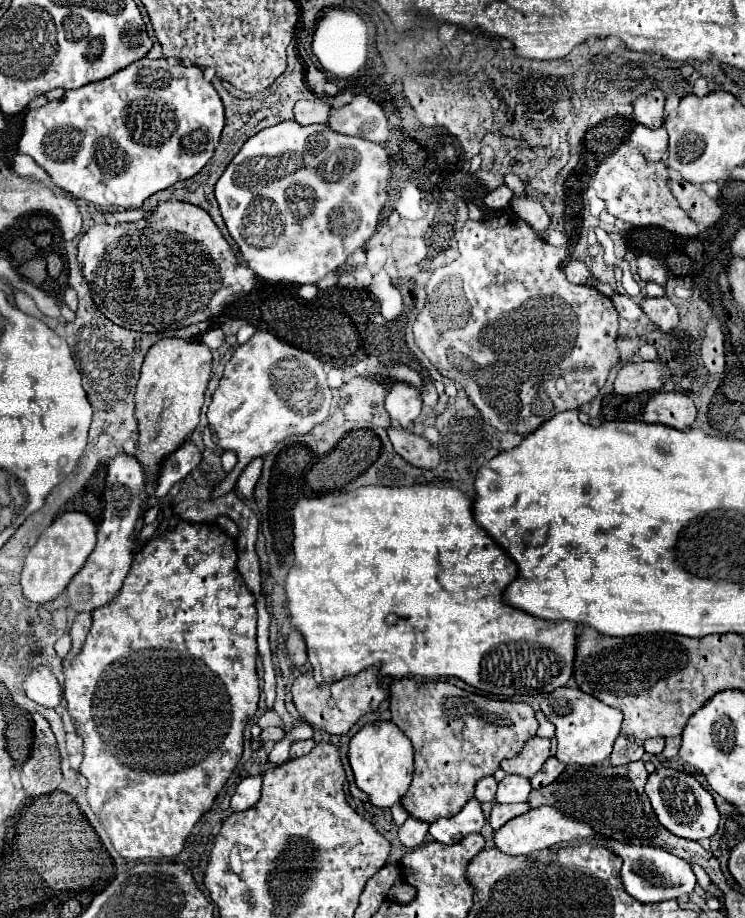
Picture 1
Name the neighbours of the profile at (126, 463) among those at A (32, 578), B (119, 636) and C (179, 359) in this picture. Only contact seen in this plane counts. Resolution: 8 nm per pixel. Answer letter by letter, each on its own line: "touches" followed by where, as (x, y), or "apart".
A: touches (86, 560)
B: touches (119, 589)
C: touches (141, 466)

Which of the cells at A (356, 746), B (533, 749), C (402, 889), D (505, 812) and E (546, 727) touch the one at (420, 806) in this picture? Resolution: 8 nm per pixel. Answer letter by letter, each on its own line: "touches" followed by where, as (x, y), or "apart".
A: touches (413, 755)
B: touches (519, 751)
C: apart
D: apart
E: touches (537, 722)

